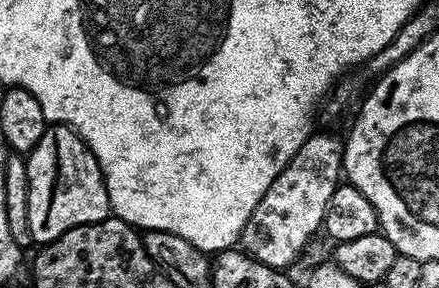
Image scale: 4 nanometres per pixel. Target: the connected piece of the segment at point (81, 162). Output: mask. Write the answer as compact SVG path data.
M65 123L46 126L43 137L25 159L27 169L27 217L34 244L53 243L63 233L110 218L109 194L97 158L88 145Z

